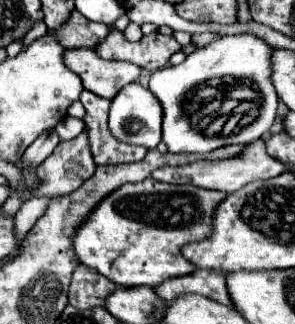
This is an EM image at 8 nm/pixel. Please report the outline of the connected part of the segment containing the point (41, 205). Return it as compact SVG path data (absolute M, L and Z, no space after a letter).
M30 197L24 201L24 205L20 207L20 211L16 213L16 233L18 235L26 235L34 223L40 219L40 215L46 211L50 199L48 197Z

